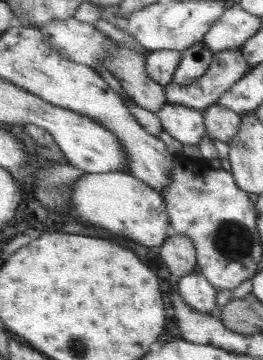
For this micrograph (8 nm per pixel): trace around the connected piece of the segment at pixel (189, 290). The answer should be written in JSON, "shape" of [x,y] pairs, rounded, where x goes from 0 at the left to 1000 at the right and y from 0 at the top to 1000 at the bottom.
{"shape":[[[757,750],[696,767],[681,778],[681,800],[688,800],[688,817],[703,822],[703,833],[741,861],[757,861],[757,867],[833,867],[825,850],[817,850],[817,828],[825,828],[833,806]]]}

